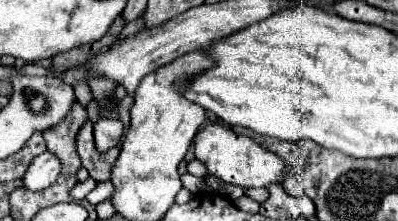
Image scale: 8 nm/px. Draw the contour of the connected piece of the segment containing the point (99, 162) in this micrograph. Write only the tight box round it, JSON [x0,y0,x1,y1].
[77,120,119,182]

